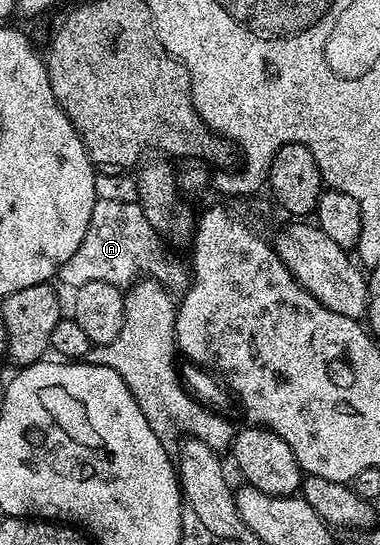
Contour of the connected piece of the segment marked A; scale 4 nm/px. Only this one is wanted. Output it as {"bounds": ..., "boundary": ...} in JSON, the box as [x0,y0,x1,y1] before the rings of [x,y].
{"bounds":[56,198,191,297],"boundary":[[[97,198],[81,246],[62,265],[56,277],[69,289],[90,282],[110,283],[111,286],[126,289],[142,276],[159,282],[172,296],[181,297],[191,285],[191,272],[185,264],[183,266],[174,258],[167,259],[162,244],[163,240],[150,225],[139,202]]]}

